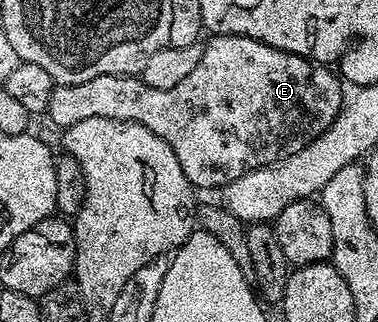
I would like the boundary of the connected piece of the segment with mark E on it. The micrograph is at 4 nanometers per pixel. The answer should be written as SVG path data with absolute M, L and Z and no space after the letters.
M214 35L209 40L205 42L200 63L196 63L196 68L181 83L176 83L176 87L148 87L138 75L96 75L96 79L88 79L84 83L55 84L45 116L50 117L51 123L58 125L59 130L72 127L72 123L81 123L83 119L131 121L148 127L152 135L160 135L160 139L172 147L172 155L180 159L180 167L184 167L184 175L195 190L218 191L248 171L282 161L300 151L307 143L315 141L341 111L344 104L343 82L335 70L335 74L330 70L333 68L310 61L307 57L268 47L268 43L260 43L251 37Z

